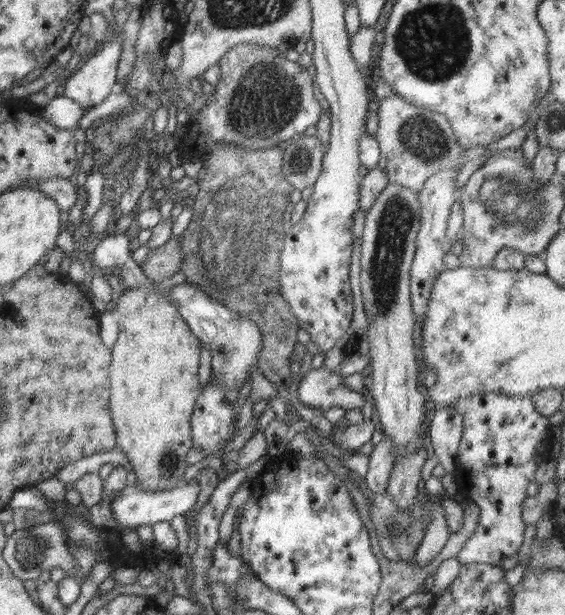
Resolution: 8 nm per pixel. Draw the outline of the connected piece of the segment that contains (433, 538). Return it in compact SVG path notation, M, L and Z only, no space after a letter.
M435 499L435 503L432 505L432 518L414 555L415 565L423 567L435 559L435 556L445 547L449 535L450 529L446 522L444 509L440 504L440 499Z

